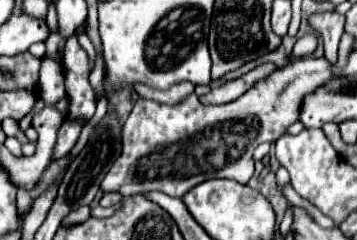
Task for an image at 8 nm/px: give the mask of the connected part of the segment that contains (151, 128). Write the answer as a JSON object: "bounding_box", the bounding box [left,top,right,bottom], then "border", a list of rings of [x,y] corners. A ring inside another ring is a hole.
{"bounding_box":[101,58,333,198],"border":[[[301,58],[259,80],[241,98],[221,106],[205,106],[195,94],[177,106],[139,98],[121,130],[121,156],[105,174],[101,190],[115,190],[123,196],[159,190],[181,198],[189,188],[209,178],[233,178],[247,184],[253,176],[253,150],[285,134],[297,122],[301,96],[309,96],[313,88],[327,84],[331,78],[333,72],[325,58]]]}

